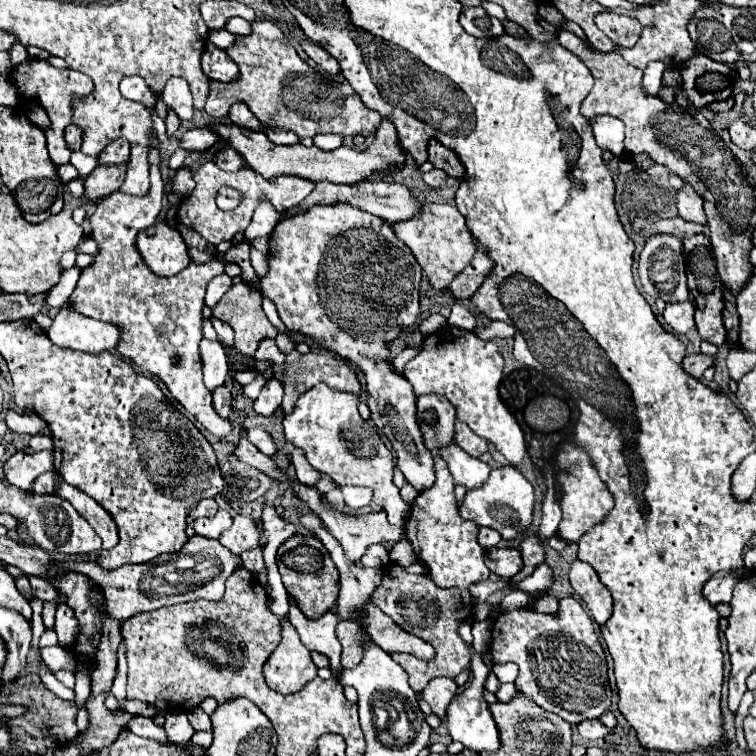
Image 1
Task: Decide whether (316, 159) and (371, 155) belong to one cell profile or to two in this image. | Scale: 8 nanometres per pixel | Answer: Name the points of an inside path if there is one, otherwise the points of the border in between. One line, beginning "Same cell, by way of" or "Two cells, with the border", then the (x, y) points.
Same cell, by way of (342, 170)

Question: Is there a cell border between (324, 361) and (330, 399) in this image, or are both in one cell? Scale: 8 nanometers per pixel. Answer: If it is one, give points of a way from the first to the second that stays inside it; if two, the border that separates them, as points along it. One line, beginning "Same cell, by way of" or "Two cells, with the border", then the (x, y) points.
Two cells, with the border (286, 414), (289, 414), (294, 409), (296, 400), (313, 387), (315, 383), (324, 383), (334, 390), (351, 392), (358, 397)

